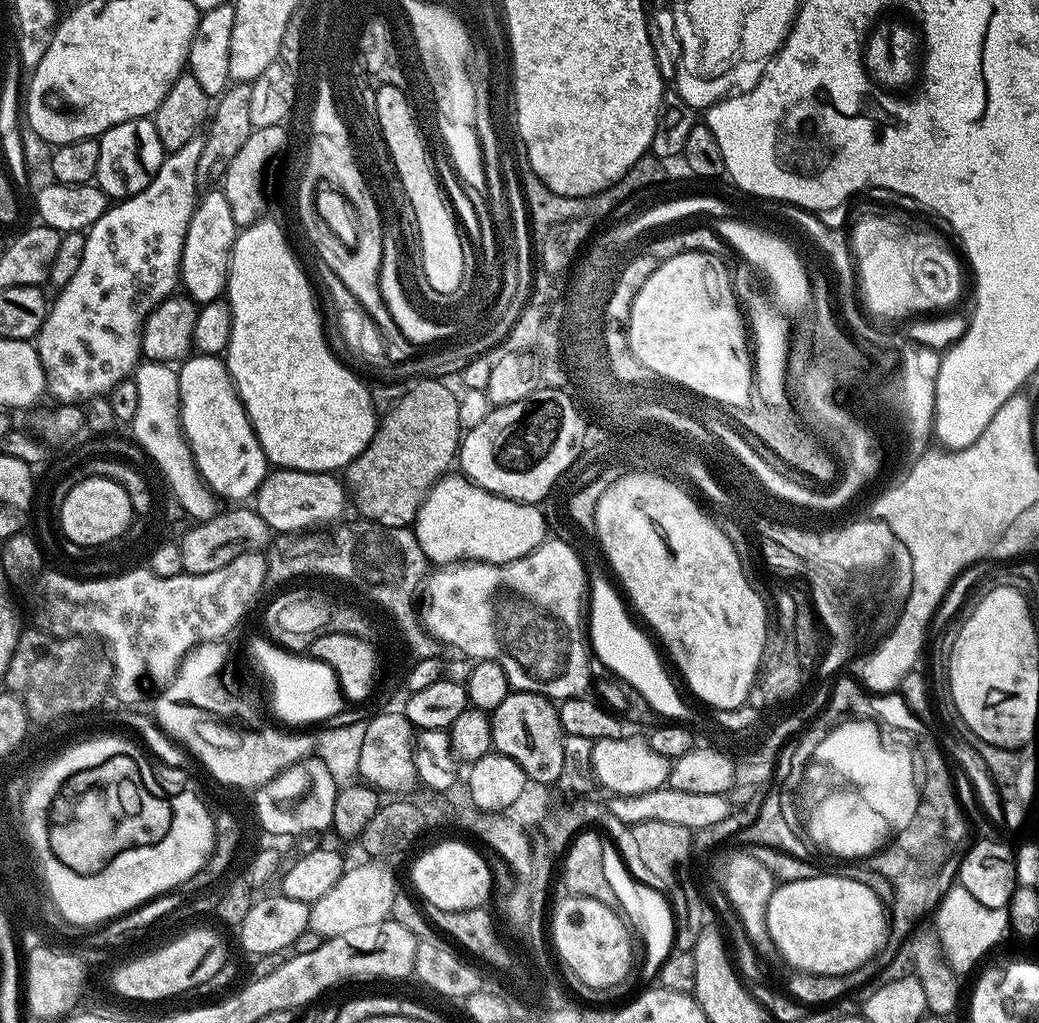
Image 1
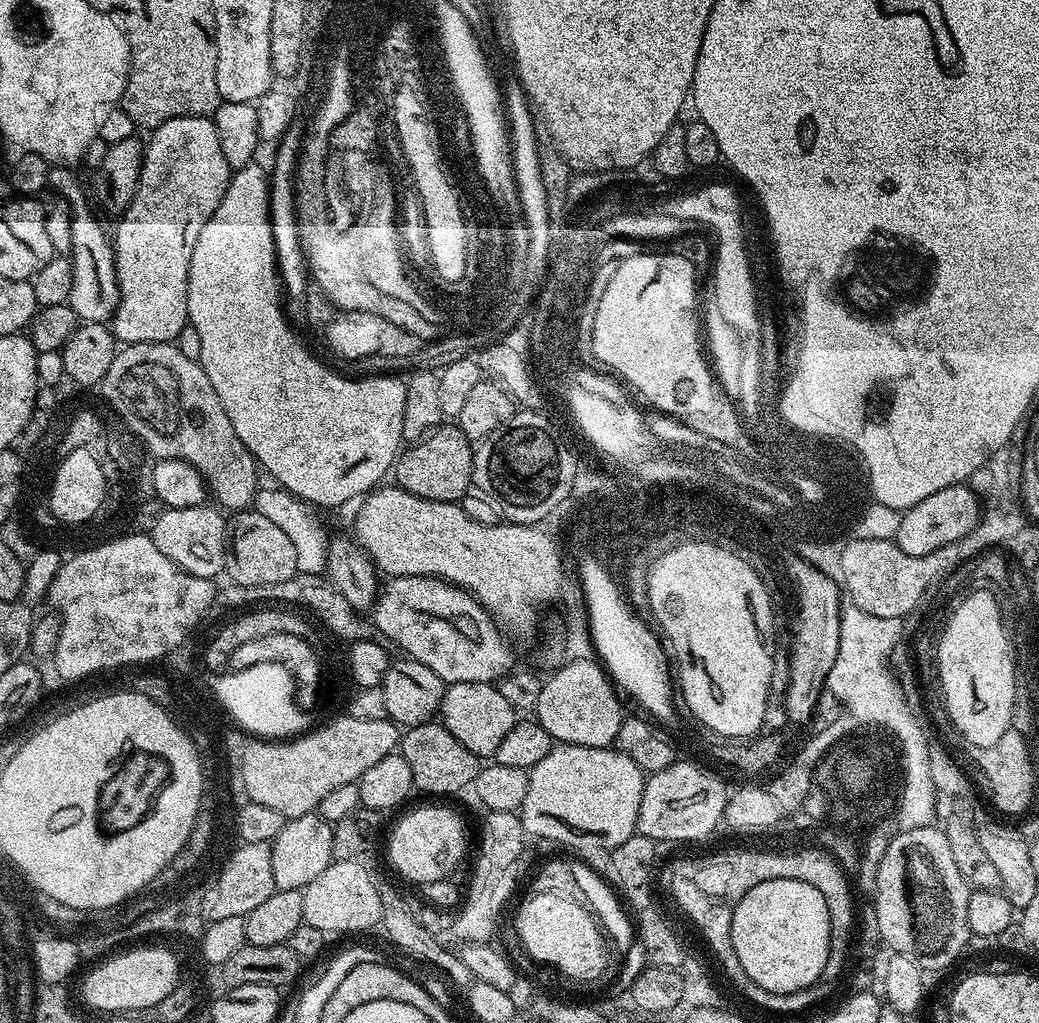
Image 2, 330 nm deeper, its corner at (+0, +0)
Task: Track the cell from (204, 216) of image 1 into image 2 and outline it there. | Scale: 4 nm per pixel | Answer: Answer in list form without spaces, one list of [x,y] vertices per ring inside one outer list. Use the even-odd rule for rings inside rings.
[[[183,116],[182,118],[170,118],[170,122],[162,122],[162,126],[151,129],[149,140],[144,144],[144,161],[138,178],[138,186],[134,190],[134,198],[130,206],[125,208],[120,220],[114,228],[114,247],[116,250],[116,277],[120,287],[120,301],[112,315],[110,327],[117,341],[121,345],[126,344],[170,344],[188,322],[188,279],[190,278],[190,262],[194,258],[194,246],[198,246],[198,234],[202,234],[202,226],[218,210],[218,202],[222,202],[222,194],[226,194],[226,186],[230,179],[230,169],[226,158],[222,158],[222,146],[218,143],[218,130],[215,119],[207,116]]]

